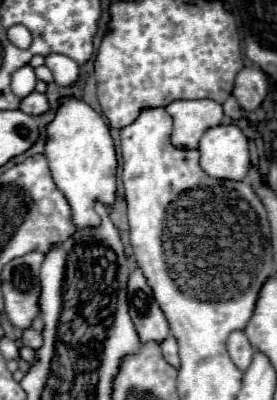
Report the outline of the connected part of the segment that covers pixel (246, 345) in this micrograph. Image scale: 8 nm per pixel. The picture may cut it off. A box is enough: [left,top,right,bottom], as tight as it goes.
[227,331,253,371]

